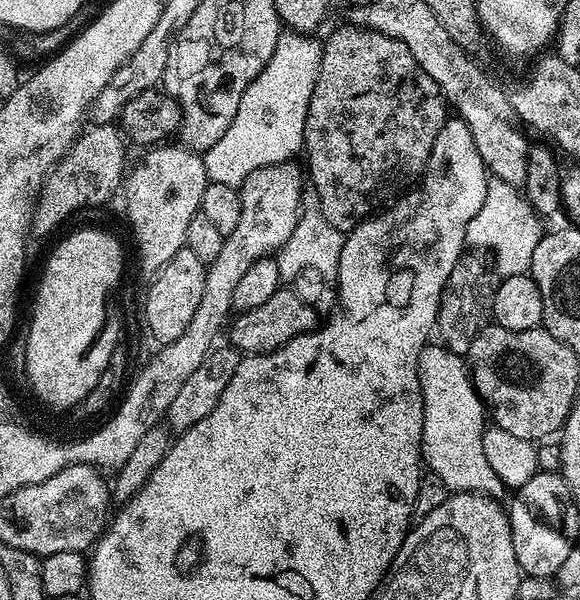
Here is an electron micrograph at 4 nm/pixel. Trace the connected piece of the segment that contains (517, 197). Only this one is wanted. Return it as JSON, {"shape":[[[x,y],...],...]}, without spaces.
{"shape":[[[491,178],[487,182],[486,197],[483,199],[478,213],[472,217],[470,223],[467,225],[465,242],[469,246],[472,245],[474,247],[489,246],[499,269],[498,273],[501,276],[525,273],[531,268],[534,248],[537,247],[537,243],[542,236],[542,228],[540,229],[538,222],[540,222],[539,218],[515,186],[505,183],[504,180]]]}

